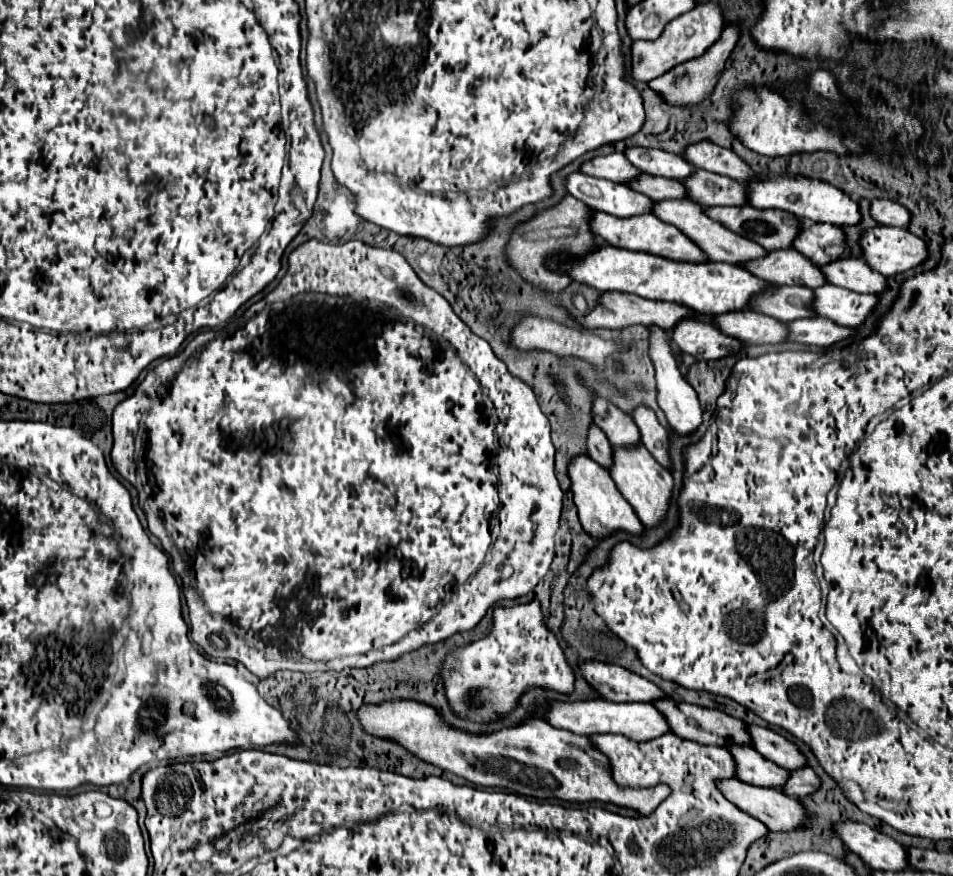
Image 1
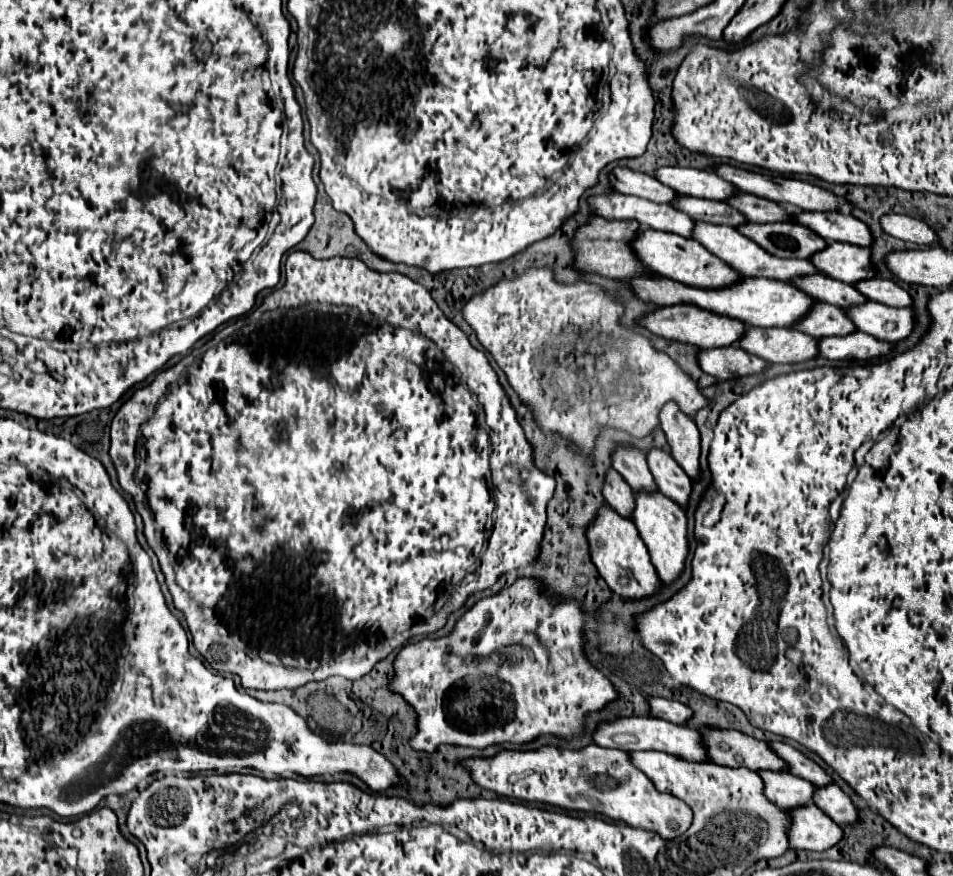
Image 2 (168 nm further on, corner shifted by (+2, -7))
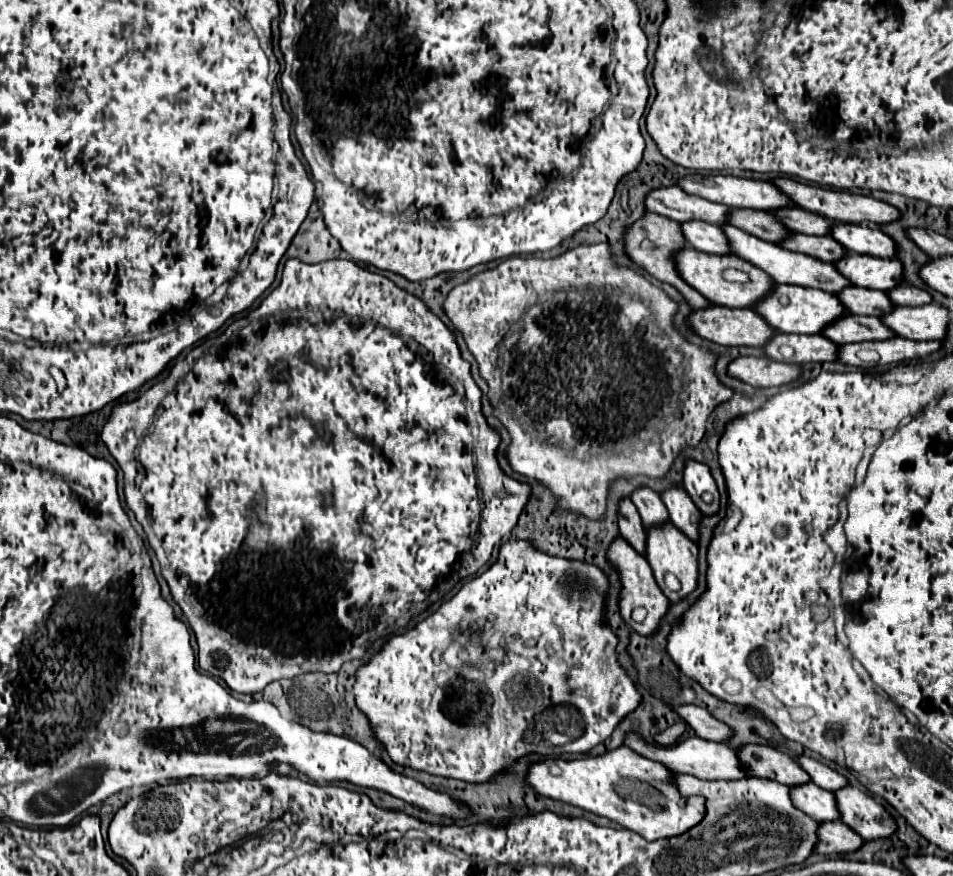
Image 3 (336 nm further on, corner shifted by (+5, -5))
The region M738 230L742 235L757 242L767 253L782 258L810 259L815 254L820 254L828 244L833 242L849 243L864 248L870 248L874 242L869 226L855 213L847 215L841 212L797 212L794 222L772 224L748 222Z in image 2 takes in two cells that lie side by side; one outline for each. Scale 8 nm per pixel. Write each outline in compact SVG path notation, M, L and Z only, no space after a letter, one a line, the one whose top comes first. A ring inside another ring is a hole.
M797 212L794 222L814 231L822 239L833 242L849 243L858 247L870 248L874 238L869 226L852 214L841 212Z
M748 222L738 230L776 257L810 259L828 246L828 240L797 222Z

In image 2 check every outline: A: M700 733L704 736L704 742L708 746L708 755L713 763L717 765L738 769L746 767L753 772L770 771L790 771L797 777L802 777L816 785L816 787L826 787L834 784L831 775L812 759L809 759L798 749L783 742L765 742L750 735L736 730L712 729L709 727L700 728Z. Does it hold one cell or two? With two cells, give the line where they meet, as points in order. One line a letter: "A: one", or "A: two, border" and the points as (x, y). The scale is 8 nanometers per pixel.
A: two, border (768, 742), (787, 764), (788, 769)

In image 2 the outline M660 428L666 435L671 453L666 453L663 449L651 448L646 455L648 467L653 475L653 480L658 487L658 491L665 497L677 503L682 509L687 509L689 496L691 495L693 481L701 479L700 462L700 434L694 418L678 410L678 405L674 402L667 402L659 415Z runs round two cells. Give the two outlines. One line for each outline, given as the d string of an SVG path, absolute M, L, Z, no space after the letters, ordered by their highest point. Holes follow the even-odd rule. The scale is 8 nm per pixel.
M667 402L659 415L660 428L666 435L673 459L689 479L701 479L700 434L694 418L678 410L674 402Z
M651 448L646 458L658 491L686 510L693 487L692 479L663 449Z

